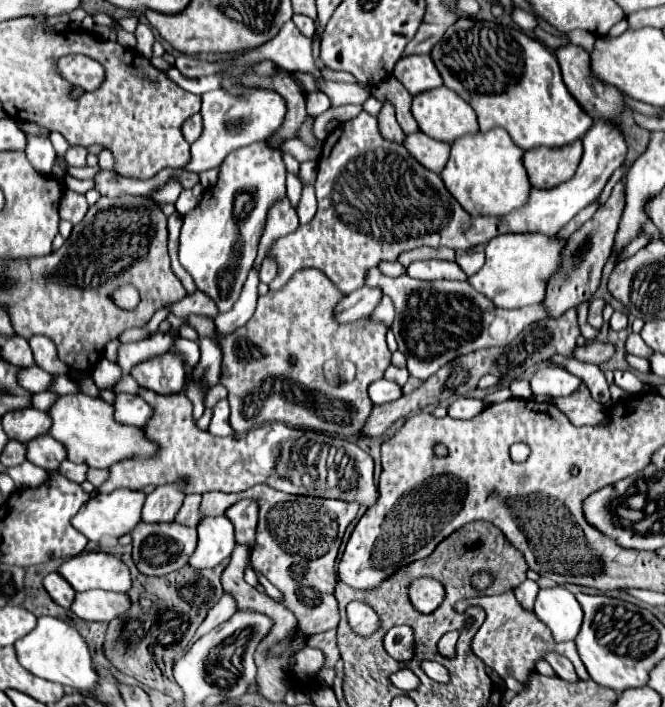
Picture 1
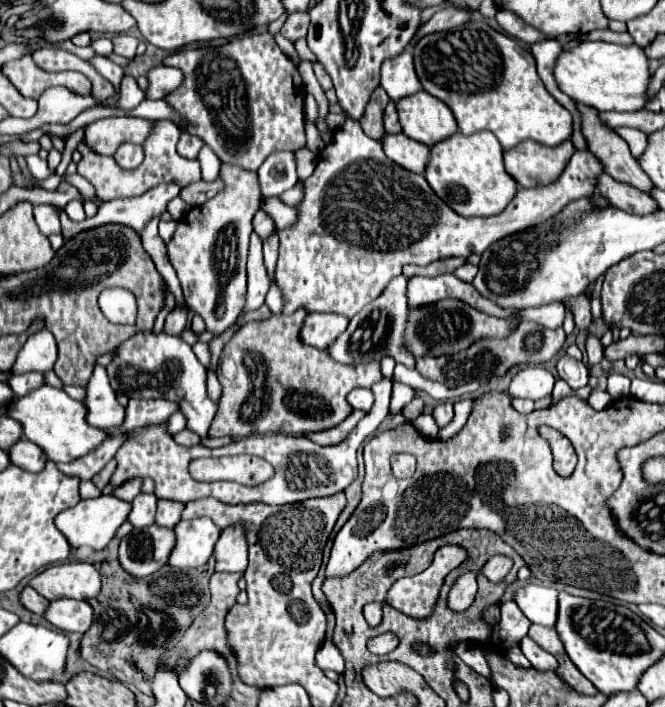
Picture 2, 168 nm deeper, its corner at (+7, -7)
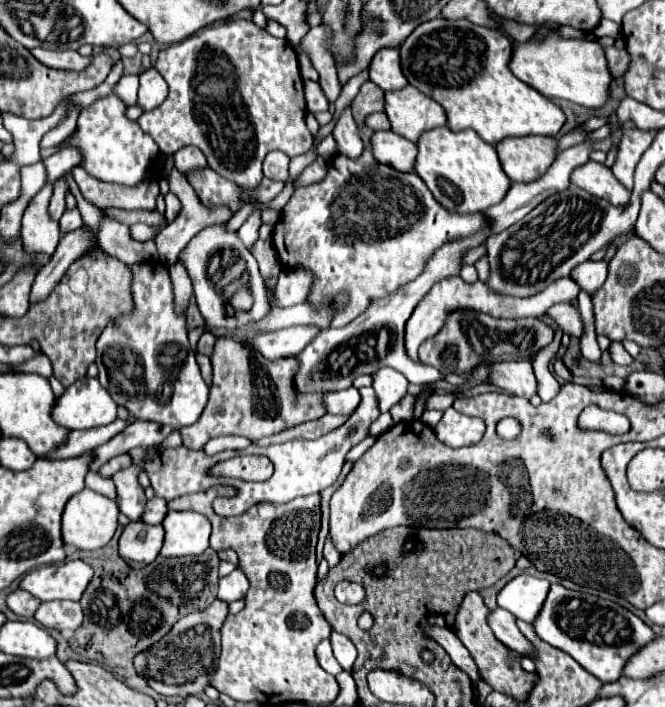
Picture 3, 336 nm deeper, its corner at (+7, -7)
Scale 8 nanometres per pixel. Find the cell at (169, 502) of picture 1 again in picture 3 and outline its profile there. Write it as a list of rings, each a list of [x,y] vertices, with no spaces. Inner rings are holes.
[[[130,466],[112,476],[112,480],[118,488],[118,508],[132,522],[140,520],[140,516],[144,514],[144,504],[148,502],[142,486],[138,484],[138,474],[140,474],[140,468]]]

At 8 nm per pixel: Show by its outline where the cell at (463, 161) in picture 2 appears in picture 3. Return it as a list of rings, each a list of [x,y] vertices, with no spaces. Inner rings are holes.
[[[448,126],[428,130],[418,140],[416,174],[426,182],[432,196],[450,212],[474,214],[498,204],[510,188],[510,178],[498,162],[496,148],[472,130],[452,132]]]

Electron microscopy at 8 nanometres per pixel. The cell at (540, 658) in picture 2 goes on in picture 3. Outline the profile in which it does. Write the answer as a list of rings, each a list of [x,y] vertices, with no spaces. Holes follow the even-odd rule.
[[[496,608],[490,612],[488,622],[490,622],[490,628],[496,634],[496,638],[502,640],[512,650],[516,650],[520,656],[536,652],[536,648],[532,648],[532,644],[528,644],[528,638],[518,630],[516,618],[510,612]]]

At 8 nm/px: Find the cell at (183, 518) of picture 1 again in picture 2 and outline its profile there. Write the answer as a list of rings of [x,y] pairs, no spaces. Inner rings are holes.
[[[158,500],[158,510],[156,510],[156,524],[174,528],[176,522],[180,522],[180,514],[184,510],[184,504],[174,502],[174,500]]]

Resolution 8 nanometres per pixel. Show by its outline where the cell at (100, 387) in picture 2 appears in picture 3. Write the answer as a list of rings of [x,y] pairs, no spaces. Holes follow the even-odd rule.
[[[84,376],[56,400],[52,418],[68,430],[106,426],[116,420],[116,402],[98,378]]]

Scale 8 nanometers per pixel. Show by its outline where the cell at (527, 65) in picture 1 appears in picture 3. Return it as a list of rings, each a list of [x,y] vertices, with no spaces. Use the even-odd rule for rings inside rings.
[[[436,18],[420,24],[402,42],[402,72],[414,88],[444,106],[448,128],[454,132],[472,128],[492,146],[510,136],[556,136],[566,116],[560,106],[512,74],[512,48],[502,30]]]

